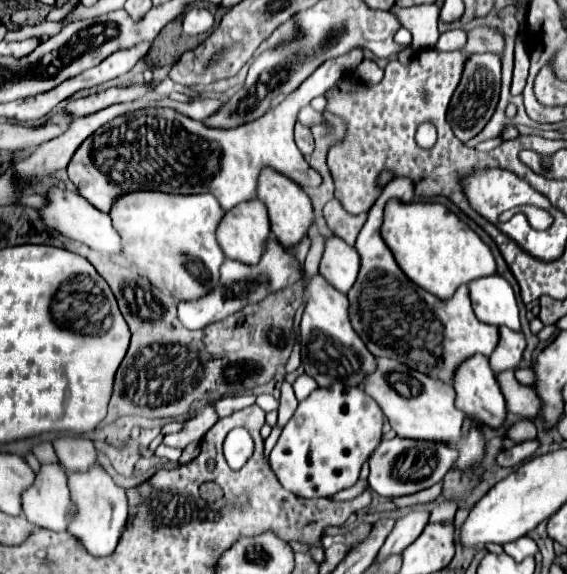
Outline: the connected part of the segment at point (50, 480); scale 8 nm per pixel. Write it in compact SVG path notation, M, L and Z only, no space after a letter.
M45 463L35 473L35 481L21 493L23 515L29 523L53 531L67 531L71 493L67 475L59 463Z

